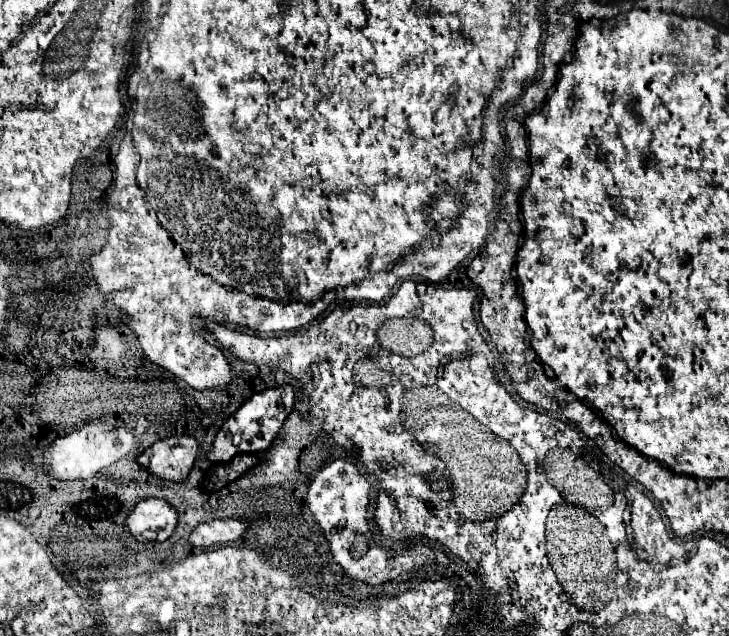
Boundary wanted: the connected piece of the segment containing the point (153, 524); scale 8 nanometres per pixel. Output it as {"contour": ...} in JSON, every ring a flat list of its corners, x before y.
{"contour":[[144,499,136,505,126,521,126,529,138,539,146,529,158,533,158,541,166,541,178,525,178,513,166,499]]}

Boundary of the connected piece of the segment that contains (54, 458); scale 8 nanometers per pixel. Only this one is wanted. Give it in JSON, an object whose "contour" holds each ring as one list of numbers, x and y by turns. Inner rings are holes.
{"contour":[[90,423,90,425,84,425,80,431,74,431,66,437,56,439,44,451,44,461,48,465,48,475,52,475,54,479,62,479,62,481,90,479,100,469,116,463,122,455,136,451,138,443,140,443,140,439,124,427,108,427,108,425,100,425,100,423]]}

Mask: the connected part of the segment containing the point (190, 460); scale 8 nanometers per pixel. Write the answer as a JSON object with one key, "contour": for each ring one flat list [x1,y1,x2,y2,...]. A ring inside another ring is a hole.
{"contour":[[174,435,148,447,138,455,138,463,162,479,184,481,192,471,196,457,198,441,192,435]]}

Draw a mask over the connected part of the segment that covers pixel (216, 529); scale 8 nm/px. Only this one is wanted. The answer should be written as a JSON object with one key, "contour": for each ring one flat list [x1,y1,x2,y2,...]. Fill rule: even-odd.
{"contour":[[214,519,198,525,190,533,190,543,196,547,210,547,216,543,232,543,248,529,248,521,240,519]]}

